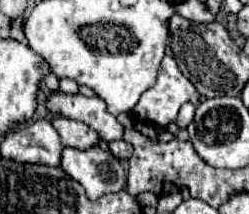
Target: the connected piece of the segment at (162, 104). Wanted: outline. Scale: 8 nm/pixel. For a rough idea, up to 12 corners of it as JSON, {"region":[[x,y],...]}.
{"region":[[165,56],[155,86],[133,116],[165,128],[185,102],[197,106],[195,86]]}

